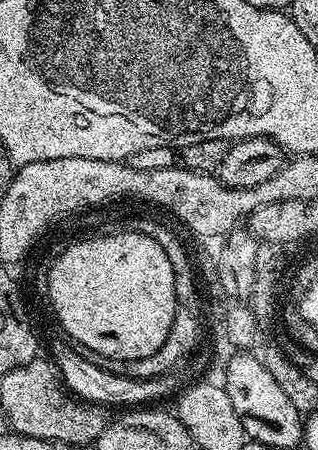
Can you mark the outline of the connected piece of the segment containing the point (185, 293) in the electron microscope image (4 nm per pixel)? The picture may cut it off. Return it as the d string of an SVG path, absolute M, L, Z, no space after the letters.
M142 220L135 223L134 228L139 234L147 235L150 239L156 240L163 248L164 254L171 261L173 275L176 276L176 296L181 310L176 316L176 320L169 330L168 339L161 345L152 356L141 358L134 361L116 361L114 357L104 356L102 353L92 351L87 345L73 341L71 346L87 362L91 362L98 368L102 368L114 375L132 378L155 377L162 373L173 371L178 365L181 365L186 359L190 358L198 349L198 340L200 338L200 300L198 298L198 286L194 268L190 262L188 252L177 234L170 230L166 225L154 220Z

